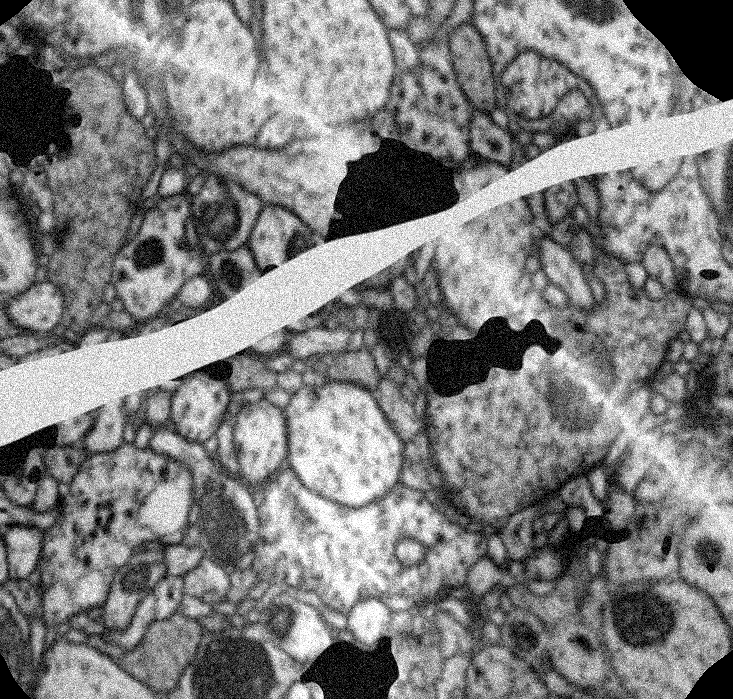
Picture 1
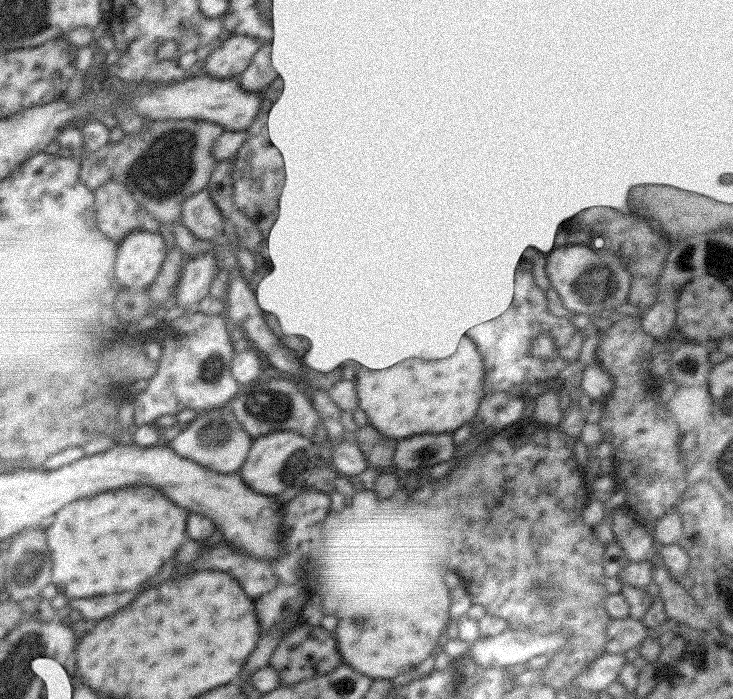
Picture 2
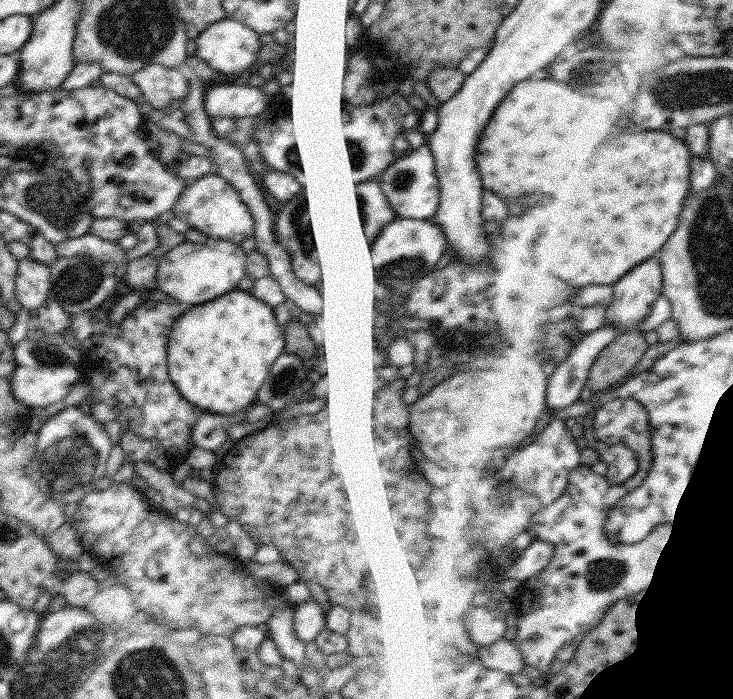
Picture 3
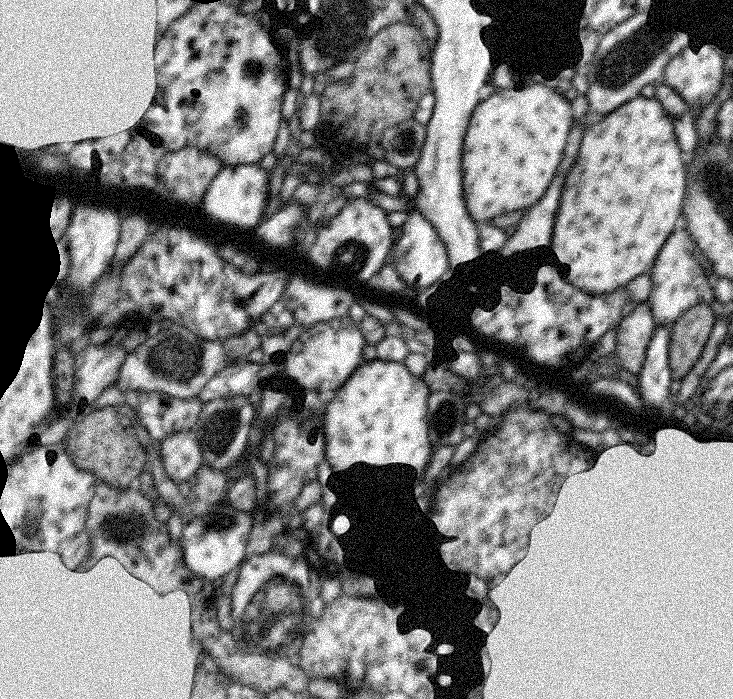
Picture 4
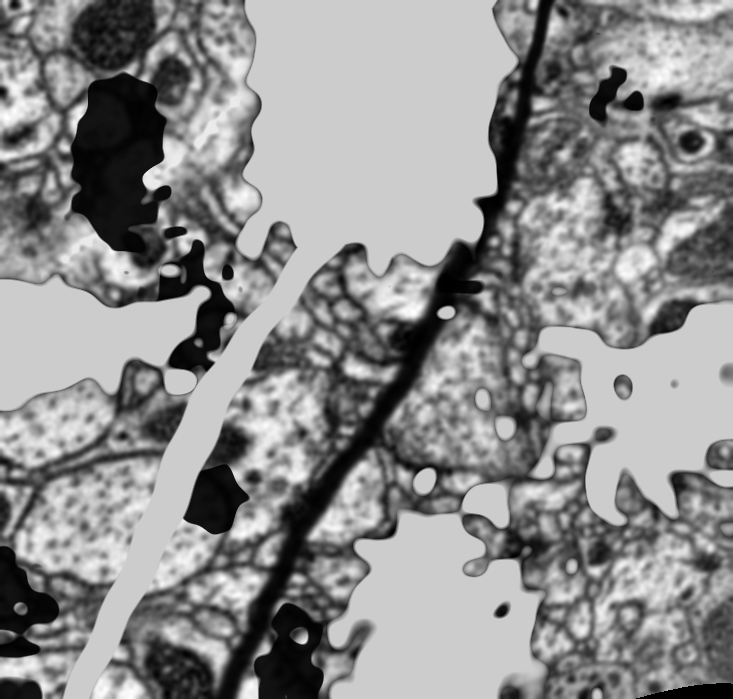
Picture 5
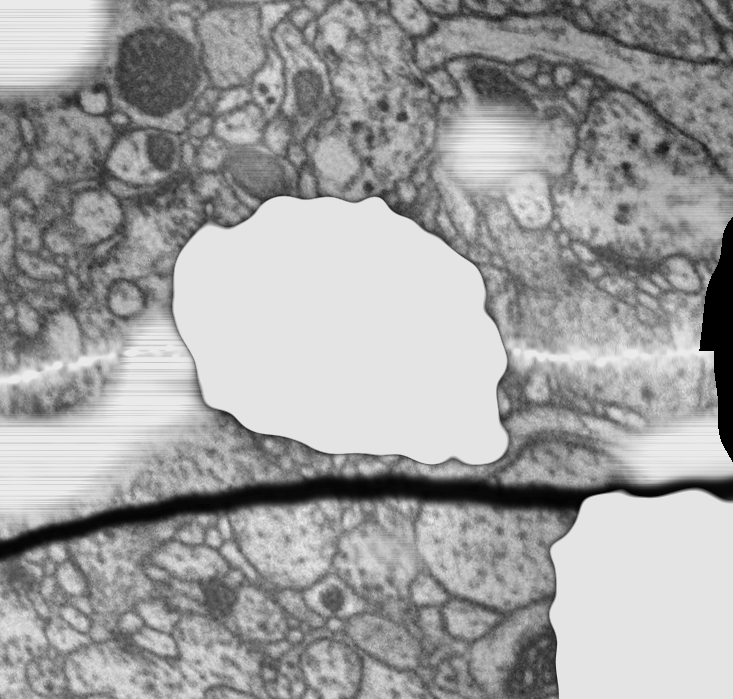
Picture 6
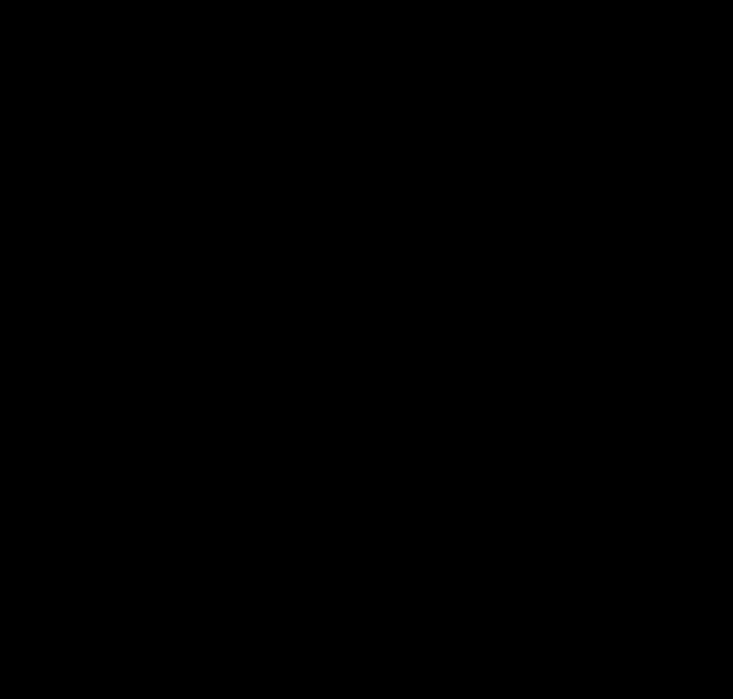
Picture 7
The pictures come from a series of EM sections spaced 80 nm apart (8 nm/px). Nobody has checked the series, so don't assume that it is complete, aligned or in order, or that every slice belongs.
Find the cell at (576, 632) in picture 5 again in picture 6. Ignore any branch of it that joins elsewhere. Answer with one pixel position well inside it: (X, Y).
(64, 639)

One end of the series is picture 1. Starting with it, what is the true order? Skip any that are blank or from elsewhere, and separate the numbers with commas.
1, 6, 2, 3, 4, 5

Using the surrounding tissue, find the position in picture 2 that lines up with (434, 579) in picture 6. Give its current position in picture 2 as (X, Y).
(245, 670)

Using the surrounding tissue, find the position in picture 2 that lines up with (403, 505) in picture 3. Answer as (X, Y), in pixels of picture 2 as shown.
(500, 585)

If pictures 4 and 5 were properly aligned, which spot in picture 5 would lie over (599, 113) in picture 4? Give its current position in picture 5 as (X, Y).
(26, 497)

